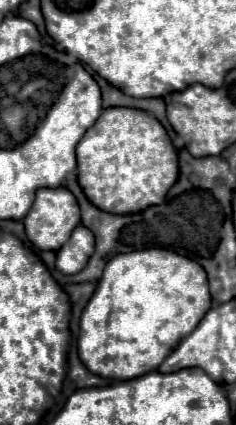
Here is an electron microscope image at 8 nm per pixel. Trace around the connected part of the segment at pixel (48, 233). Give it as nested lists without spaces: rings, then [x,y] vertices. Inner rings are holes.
[[[66,187],[58,189],[38,189],[36,199],[28,215],[24,217],[24,227],[30,243],[42,251],[58,251],[66,239],[70,239],[70,231],[80,223],[80,211],[74,195]]]

